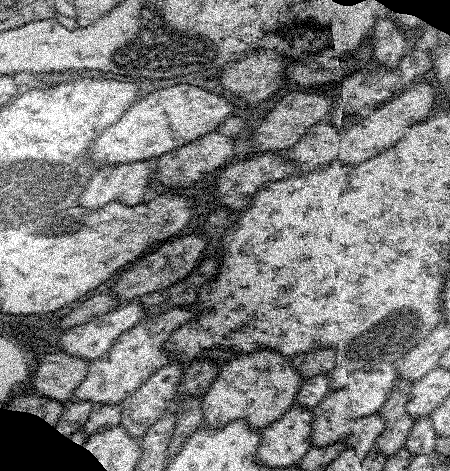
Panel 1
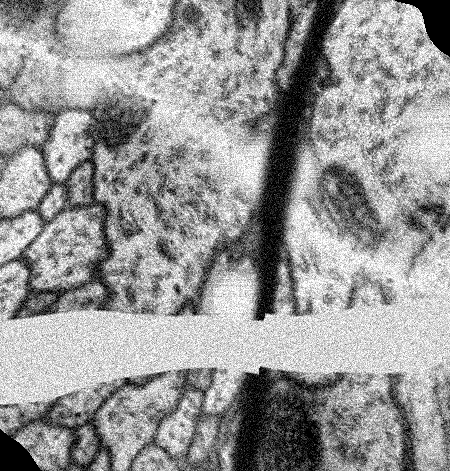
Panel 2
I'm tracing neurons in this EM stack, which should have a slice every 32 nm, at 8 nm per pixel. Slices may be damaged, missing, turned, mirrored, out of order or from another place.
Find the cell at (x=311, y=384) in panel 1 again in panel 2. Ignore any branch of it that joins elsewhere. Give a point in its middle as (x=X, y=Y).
(x=53, y=204)

